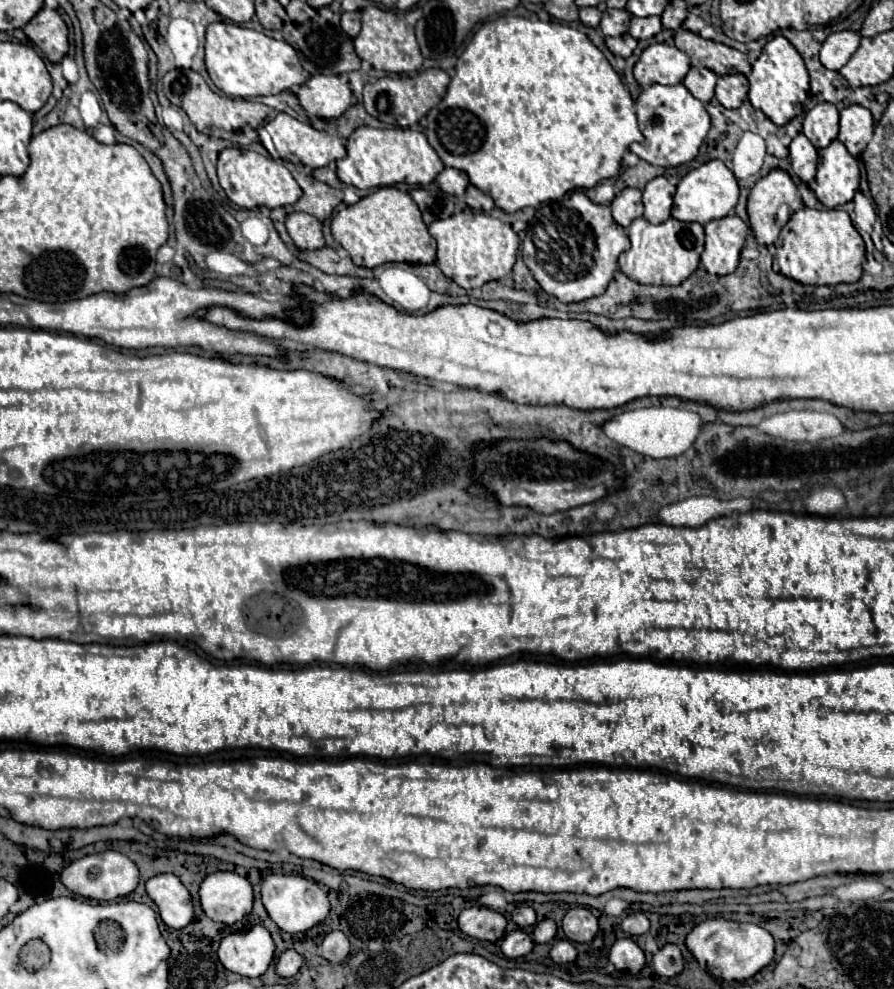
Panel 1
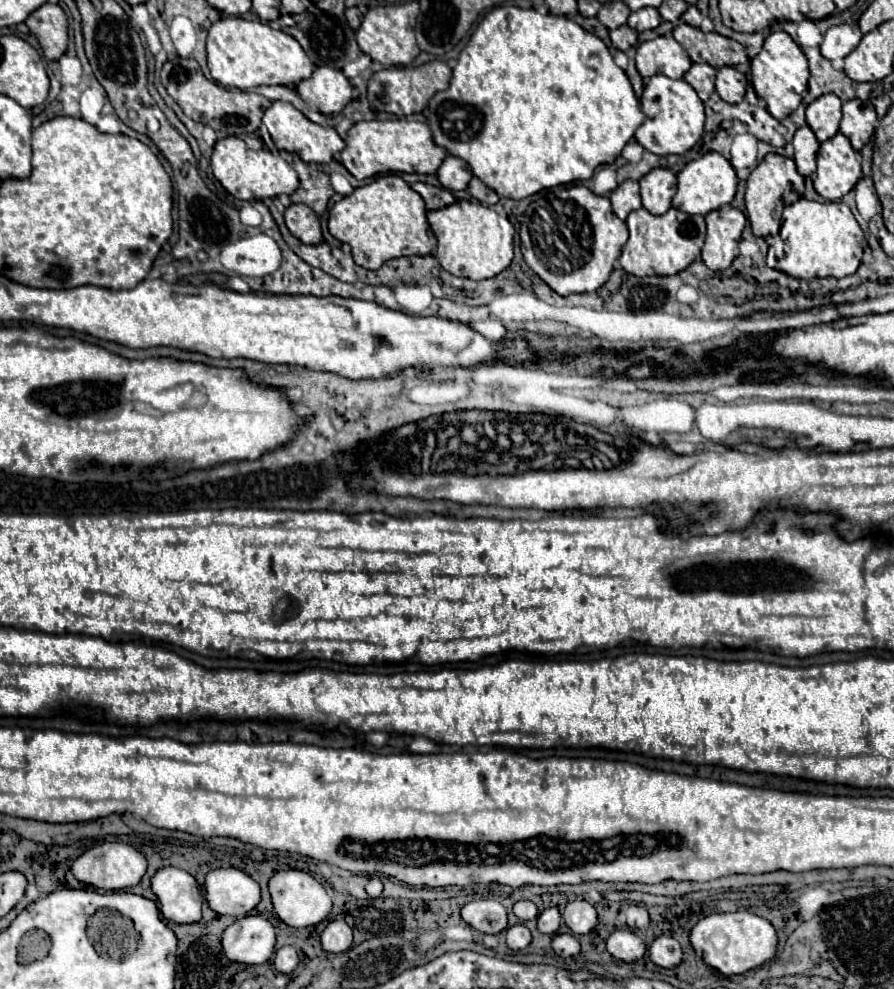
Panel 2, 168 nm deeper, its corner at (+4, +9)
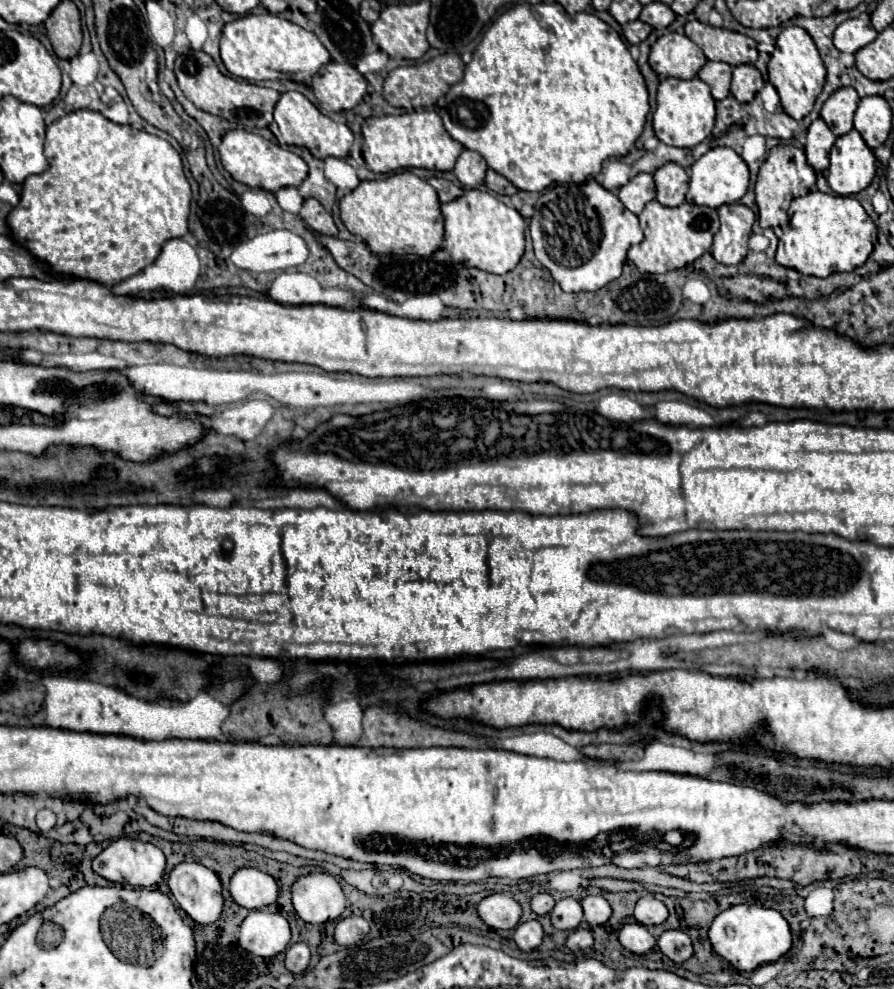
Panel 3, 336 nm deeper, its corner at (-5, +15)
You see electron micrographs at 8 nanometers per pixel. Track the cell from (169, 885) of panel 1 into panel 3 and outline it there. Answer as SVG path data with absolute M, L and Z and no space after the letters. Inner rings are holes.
M182 862L168 874L168 886L178 906L198 924L212 924L222 912L222 884L202 864Z

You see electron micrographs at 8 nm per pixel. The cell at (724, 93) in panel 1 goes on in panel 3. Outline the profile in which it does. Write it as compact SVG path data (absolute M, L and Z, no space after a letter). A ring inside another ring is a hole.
M740 64L732 70L730 92L738 102L752 102L754 94L764 86L760 72L752 64Z

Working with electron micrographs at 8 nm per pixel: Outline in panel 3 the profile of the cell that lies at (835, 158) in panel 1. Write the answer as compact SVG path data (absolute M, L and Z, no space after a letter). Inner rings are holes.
M852 130L834 142L830 150L826 180L830 188L840 196L858 194L872 182L876 172L874 162L876 158L872 150L866 146L862 136Z

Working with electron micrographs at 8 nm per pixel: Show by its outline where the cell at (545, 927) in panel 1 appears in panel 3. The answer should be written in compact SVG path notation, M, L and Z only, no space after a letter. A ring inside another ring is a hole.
M574 898L560 900L550 912L552 926L558 930L574 930L582 922L582 906Z

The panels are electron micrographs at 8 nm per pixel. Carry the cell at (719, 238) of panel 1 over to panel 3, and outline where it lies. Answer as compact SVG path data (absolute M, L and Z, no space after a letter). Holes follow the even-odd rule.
M724 204L718 208L720 230L714 236L712 256L720 264L740 264L748 254L748 238L754 224L754 212L740 204Z

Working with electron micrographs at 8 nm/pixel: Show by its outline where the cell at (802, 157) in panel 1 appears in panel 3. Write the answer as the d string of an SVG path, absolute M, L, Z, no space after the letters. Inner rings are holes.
M822 118L814 120L808 128L808 136L806 136L806 158L808 158L808 164L816 170L816 172L824 172L830 164L828 160L828 154L830 154L830 148L834 144L836 136L830 132L830 128L824 124Z

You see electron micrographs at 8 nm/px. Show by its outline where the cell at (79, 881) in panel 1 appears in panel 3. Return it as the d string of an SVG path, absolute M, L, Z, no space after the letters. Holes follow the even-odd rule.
M118 838L114 840L108 848L104 848L94 860L92 860L92 870L116 884L130 884L130 886L144 886L150 888L154 884L158 884L164 876L164 866L166 866L166 858L162 854L162 850L158 850L154 844L148 842L140 842L134 838Z

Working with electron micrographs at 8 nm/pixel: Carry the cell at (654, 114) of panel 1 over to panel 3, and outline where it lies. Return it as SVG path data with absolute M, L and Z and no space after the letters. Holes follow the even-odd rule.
M698 76L690 80L680 78L664 78L658 86L658 108L654 112L654 134L668 146L676 148L692 148L700 144L714 128L716 116L716 100L710 94L708 84L704 84Z

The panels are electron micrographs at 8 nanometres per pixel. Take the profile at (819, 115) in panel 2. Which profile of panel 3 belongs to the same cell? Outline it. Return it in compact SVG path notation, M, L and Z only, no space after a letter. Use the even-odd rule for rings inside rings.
M838 88L822 106L822 120L832 128L834 136L842 136L852 130L852 116L858 106L858 94L854 88Z

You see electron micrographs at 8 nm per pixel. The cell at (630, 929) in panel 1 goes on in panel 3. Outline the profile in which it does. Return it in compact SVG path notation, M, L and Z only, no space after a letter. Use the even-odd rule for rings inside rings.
M644 896L636 902L634 918L636 918L636 922L640 922L644 926L656 926L656 924L662 924L668 918L668 910L654 896Z

